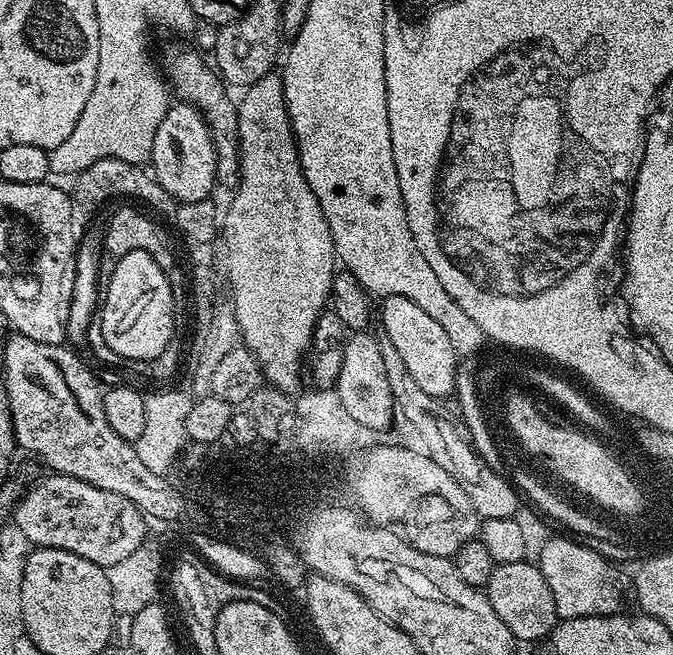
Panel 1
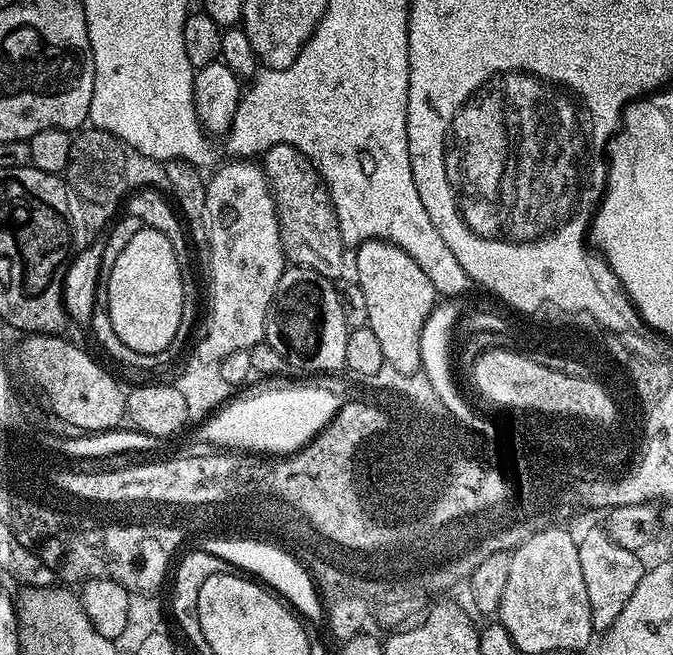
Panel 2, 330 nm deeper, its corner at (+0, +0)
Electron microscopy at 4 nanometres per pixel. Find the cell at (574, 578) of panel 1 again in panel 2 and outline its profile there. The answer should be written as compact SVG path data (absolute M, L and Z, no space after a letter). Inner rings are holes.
M599 530L578 545L578 563L582 565L582 578L586 581L586 598L590 598L590 618L593 629L603 634L608 627L622 614L626 602L630 602L630 594L638 586L638 582L646 571L645 563L635 559L626 550L626 546L618 546L613 536Z

